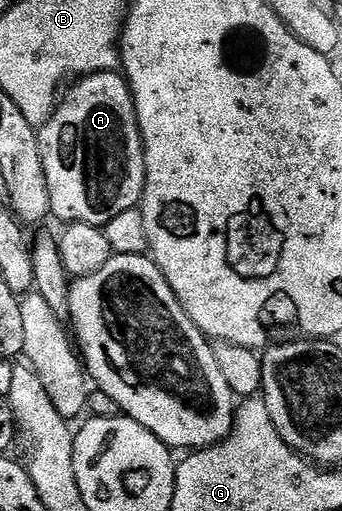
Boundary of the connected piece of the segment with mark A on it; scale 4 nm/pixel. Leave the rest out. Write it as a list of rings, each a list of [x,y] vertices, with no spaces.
[[[119,71],[81,76],[71,87],[59,97],[52,116],[39,125],[36,134],[51,215],[68,224],[106,226],[118,214],[136,208],[144,195],[144,143],[140,137],[132,88]]]

